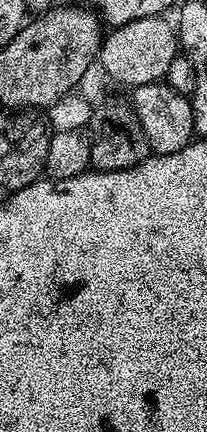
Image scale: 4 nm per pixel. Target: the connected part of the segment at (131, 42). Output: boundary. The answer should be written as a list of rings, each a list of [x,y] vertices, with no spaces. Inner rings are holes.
[[[164,17],[135,19],[121,27],[111,28],[100,44],[98,67],[125,89],[163,80],[178,57],[176,33],[173,24],[166,20]]]

